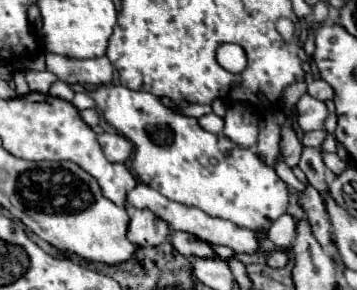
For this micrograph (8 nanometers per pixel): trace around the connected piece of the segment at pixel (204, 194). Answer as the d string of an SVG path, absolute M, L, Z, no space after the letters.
M74 83L70 87L72 91L90 95L106 123L134 145L132 173L164 197L188 207L198 207L210 217L232 221L250 231L268 231L268 227L286 213L288 185L256 151L238 147L224 135L204 131L196 117L188 117L180 109L170 109L160 97L146 91L132 91L122 85L86 89L86 85Z

